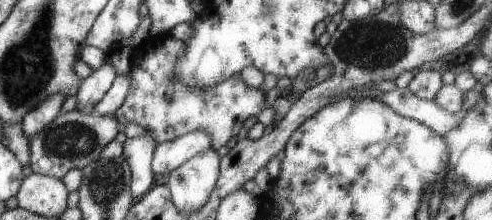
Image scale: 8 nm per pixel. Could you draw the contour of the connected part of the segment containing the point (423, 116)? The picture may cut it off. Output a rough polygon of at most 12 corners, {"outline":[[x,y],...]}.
{"outline":[[395,87],[381,100],[439,135],[461,121],[433,100]]}

